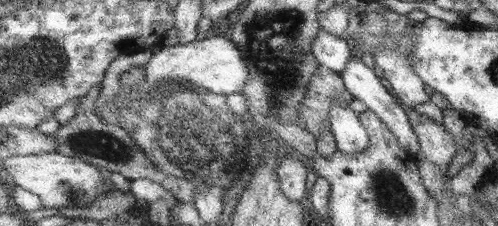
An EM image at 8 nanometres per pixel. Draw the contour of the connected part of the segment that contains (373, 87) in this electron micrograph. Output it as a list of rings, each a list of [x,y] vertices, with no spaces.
[[[358,57],[350,60],[347,63],[346,69],[343,69],[340,75],[344,78],[347,89],[352,93],[353,97],[363,102],[371,111],[376,112],[376,115],[382,119],[382,122],[390,127],[390,131],[396,135],[398,143],[404,149],[410,150],[414,155],[417,154],[421,145],[416,132],[414,132],[414,128],[412,128],[412,124],[410,124],[408,107],[399,102],[398,97],[391,92],[381,72],[375,67],[362,63],[362,60]]]

